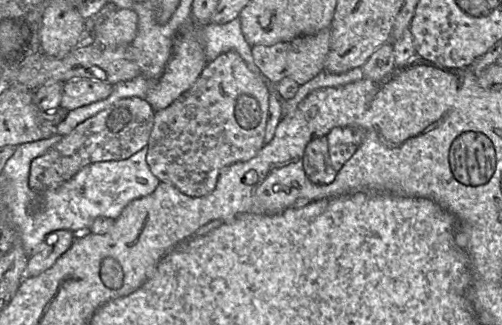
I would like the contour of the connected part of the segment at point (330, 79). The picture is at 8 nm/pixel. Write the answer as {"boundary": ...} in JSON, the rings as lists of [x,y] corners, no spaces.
{"boundary":[[[362,66],[353,68],[344,73],[330,73],[322,70],[311,80],[300,85],[296,94],[290,100],[287,100],[288,113],[293,112],[298,104],[304,100],[307,95],[317,89],[342,86],[363,78],[364,74]]]}

